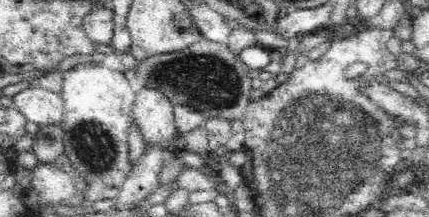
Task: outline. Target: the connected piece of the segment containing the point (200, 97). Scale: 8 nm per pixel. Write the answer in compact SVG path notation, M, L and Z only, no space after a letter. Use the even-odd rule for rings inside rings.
M203 38L200 42L188 46L180 52L150 55L143 62L138 62L135 72L134 76L140 80L143 88L157 88L163 96L171 100L172 104L191 106L199 110L206 119L212 117L224 118L229 121L242 119L246 108L252 102L249 71L239 60L239 56L234 56L230 51L228 42L220 44Z

